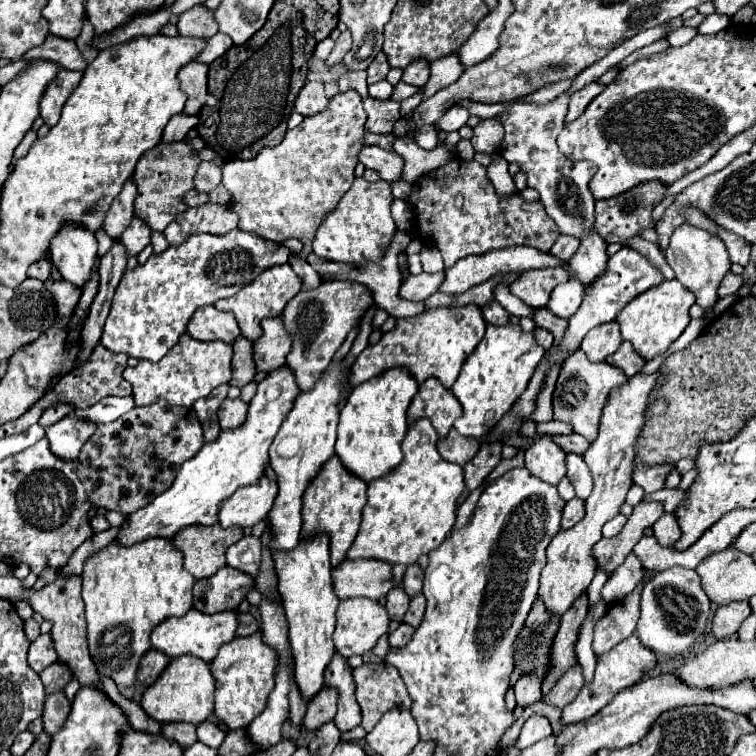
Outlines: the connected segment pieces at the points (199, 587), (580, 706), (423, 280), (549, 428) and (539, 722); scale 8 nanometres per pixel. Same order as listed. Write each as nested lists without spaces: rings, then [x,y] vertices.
[[[224,566],[214,576],[194,584],[194,608],[206,614],[236,610],[252,588],[254,578],[250,578],[250,574]]]
[[[632,634],[630,638],[626,638],[626,640],[622,640],[622,642],[620,642],[618,646],[614,646],[608,654],[602,654],[602,656],[598,658],[594,682],[592,682],[590,686],[584,686],[584,688],[580,690],[580,694],[576,696],[576,700],[562,710],[560,724],[562,724],[562,726],[568,726],[568,724],[582,722],[582,720],[590,718],[590,716],[596,714],[600,708],[604,708],[622,688],[628,688],[628,686],[636,684],[636,682],[638,682],[644,674],[648,674],[654,666],[656,666],[654,652],[650,652],[648,648],[644,648],[634,634]]]
[[[434,272],[434,274],[418,274],[418,276],[410,276],[408,280],[402,282],[400,286],[400,296],[412,302],[422,302],[428,296],[432,296],[434,292],[438,292],[438,284],[442,284],[442,272]]]
[[[552,420],[552,422],[536,423],[540,432],[546,432],[546,434],[574,434],[574,428],[570,428],[570,424],[562,424],[558,420]]]
[[[534,714],[534,716],[530,716],[530,718],[524,722],[516,746],[518,746],[520,750],[524,750],[526,746],[536,744],[536,742],[540,742],[542,738],[546,738],[546,736],[550,736],[550,734],[552,734],[550,720],[548,720],[546,716]]]

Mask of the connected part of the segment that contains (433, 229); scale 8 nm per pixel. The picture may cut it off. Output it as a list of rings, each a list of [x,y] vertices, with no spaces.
[[[458,156],[420,176],[412,186],[408,204],[416,216],[414,232],[422,242],[432,242],[442,252],[446,268],[470,254],[484,254],[514,244],[548,252],[560,234],[556,222],[546,216],[540,202],[526,202],[520,194],[498,200],[486,168],[476,160],[462,160]]]

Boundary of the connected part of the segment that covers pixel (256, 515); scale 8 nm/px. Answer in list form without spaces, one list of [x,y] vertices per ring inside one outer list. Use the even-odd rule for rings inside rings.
[[[262,478],[258,484],[242,486],[228,500],[224,500],[218,512],[218,522],[224,528],[234,524],[242,528],[254,526],[270,512],[276,494],[278,494],[278,486],[268,478]]]

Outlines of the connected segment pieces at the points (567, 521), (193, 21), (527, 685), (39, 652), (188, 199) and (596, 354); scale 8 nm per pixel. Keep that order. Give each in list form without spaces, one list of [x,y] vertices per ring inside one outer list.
[[[572,498],[566,502],[564,506],[564,514],[562,514],[562,528],[572,528],[574,524],[578,524],[584,518],[584,500],[582,498]]]
[[[204,4],[190,8],[178,16],[178,32],[182,36],[214,36],[218,32],[218,24],[214,20],[214,12]]]
[[[530,674],[530,676],[520,676],[520,680],[514,684],[514,694],[516,694],[516,702],[520,708],[526,708],[534,702],[538,702],[542,698],[542,688],[540,688],[540,680],[538,676]]]
[[[40,634],[32,646],[30,646],[30,652],[28,652],[28,664],[36,670],[36,672],[42,672],[46,666],[54,664],[58,660],[58,654],[56,654],[56,648],[50,640],[50,634]]]
[[[194,188],[184,196],[184,204],[188,204],[188,206],[202,206],[206,202],[208,202],[208,194],[202,194],[202,192],[194,190]]]
[[[610,322],[610,324],[600,324],[598,328],[592,328],[584,336],[580,348],[586,352],[586,356],[592,362],[594,360],[598,362],[598,360],[606,360],[606,356],[616,352],[620,344],[622,344],[622,334],[618,328],[618,322]]]

